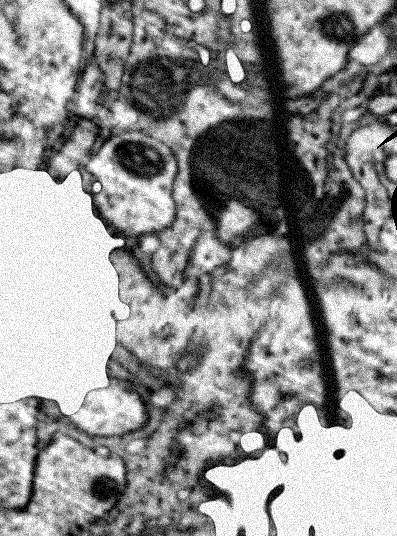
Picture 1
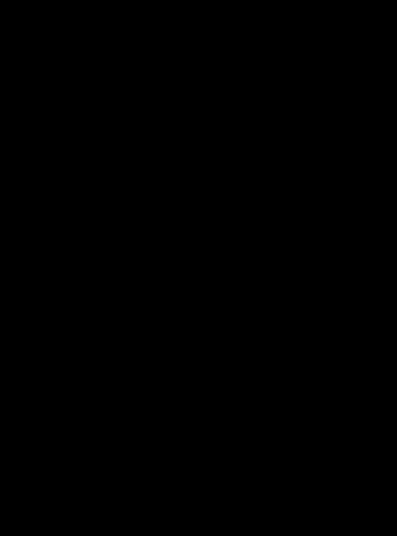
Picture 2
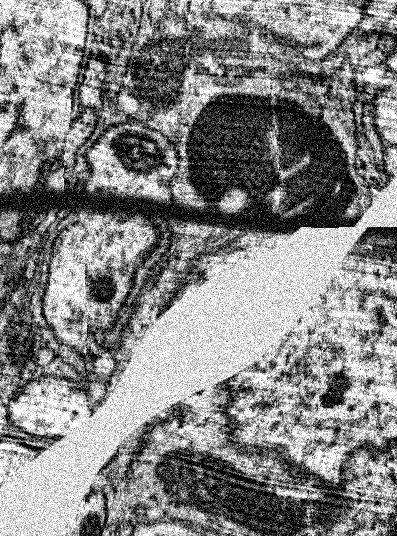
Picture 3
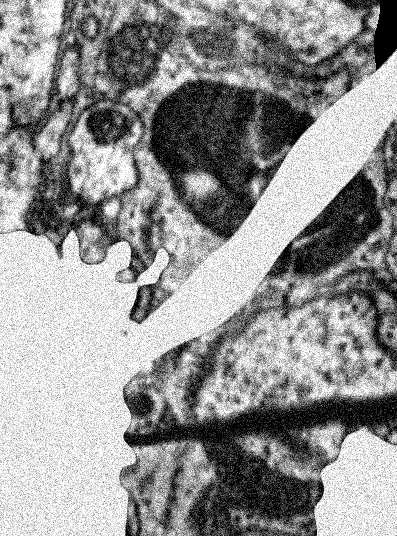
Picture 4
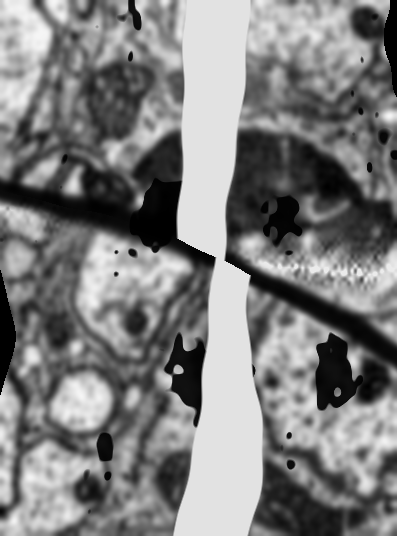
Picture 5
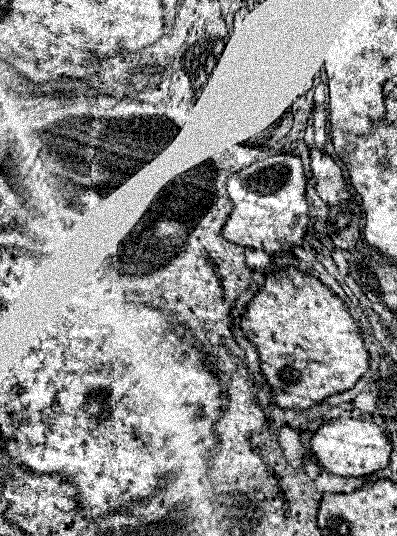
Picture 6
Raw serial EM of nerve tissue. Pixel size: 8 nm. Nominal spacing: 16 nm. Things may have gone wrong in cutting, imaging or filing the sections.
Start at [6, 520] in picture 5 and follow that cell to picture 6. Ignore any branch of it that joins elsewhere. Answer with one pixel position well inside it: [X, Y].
[371, 529]

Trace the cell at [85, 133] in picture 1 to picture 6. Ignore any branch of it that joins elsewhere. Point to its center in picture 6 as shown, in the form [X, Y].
[328, 178]

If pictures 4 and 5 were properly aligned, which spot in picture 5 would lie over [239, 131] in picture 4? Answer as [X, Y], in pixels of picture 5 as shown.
[263, 179]

